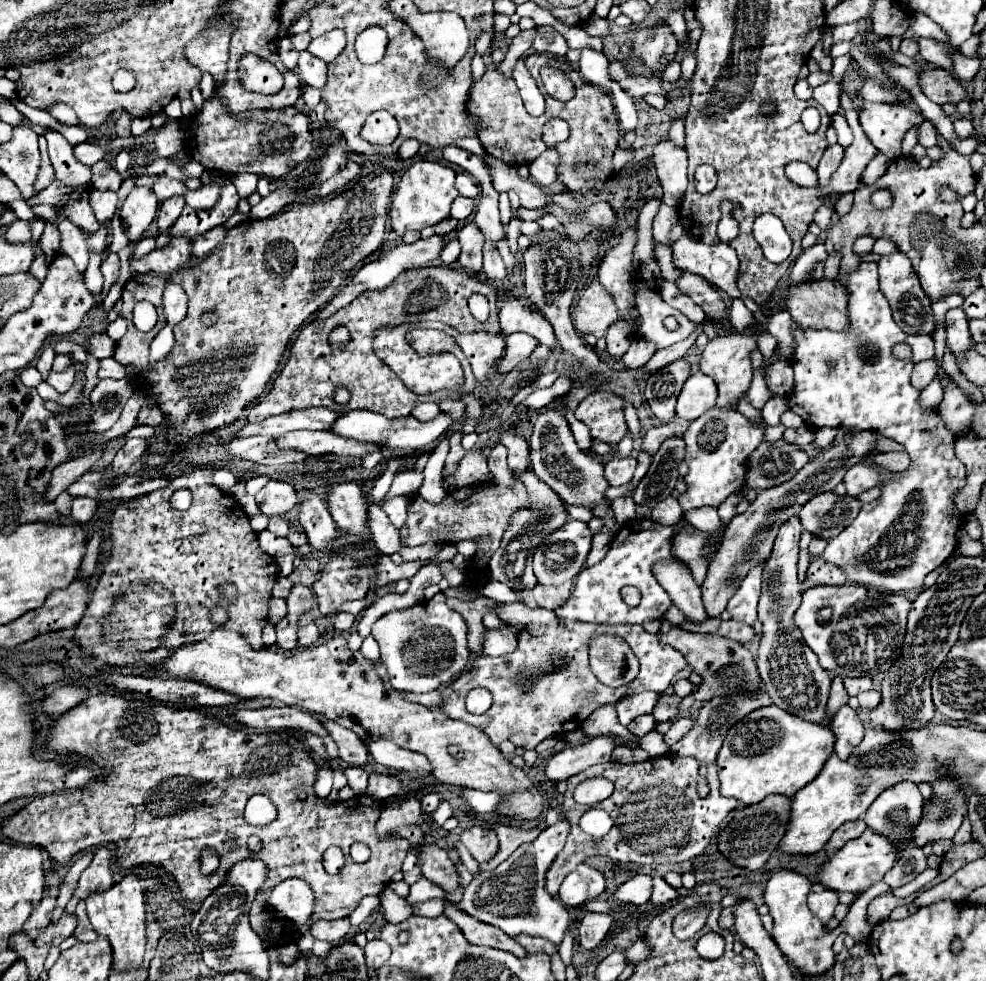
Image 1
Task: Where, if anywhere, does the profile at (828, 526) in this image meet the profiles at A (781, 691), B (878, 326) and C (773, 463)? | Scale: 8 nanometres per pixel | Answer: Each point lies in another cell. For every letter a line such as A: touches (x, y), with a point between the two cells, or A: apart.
A: touches (800, 522)
B: touches (849, 524)
C: apart

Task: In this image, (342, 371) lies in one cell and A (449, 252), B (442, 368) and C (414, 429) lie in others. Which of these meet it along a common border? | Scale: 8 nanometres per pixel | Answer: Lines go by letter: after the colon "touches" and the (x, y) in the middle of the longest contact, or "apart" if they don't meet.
A: touches (445, 264)
B: touches (388, 365)
C: touches (377, 413)

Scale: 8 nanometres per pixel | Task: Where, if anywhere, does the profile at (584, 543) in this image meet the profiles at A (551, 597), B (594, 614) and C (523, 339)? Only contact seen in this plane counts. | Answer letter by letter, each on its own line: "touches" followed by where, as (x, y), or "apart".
A: touches (554, 585)
B: touches (578, 573)
C: apart

